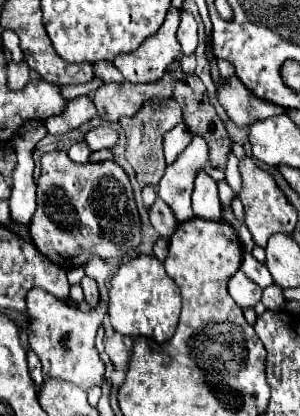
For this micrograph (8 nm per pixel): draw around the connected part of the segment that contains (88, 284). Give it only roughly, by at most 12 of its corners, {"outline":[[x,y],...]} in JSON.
{"outline":[[80,281],[86,303],[94,309],[100,301],[96,281]]}

